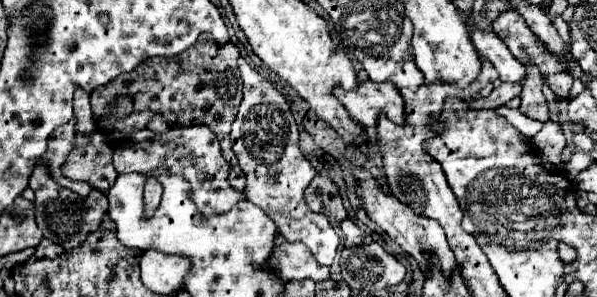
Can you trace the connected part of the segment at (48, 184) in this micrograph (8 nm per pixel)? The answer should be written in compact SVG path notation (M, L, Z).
M43 163L35 165L33 175L29 179L29 187L35 191L35 217L39 229L43 231L43 237L61 245L63 249L75 249L83 245L87 235L99 227L109 207L107 195L101 195L101 191L91 191L87 199L81 199L77 193L63 189L59 183L53 181L53 177L47 173L47 167Z

